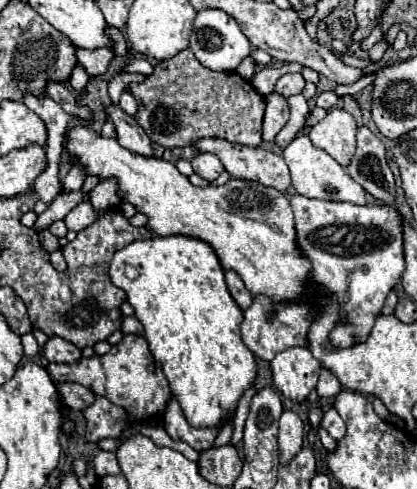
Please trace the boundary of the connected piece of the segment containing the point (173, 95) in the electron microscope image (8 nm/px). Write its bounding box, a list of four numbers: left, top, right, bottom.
[130,48,265,148]

